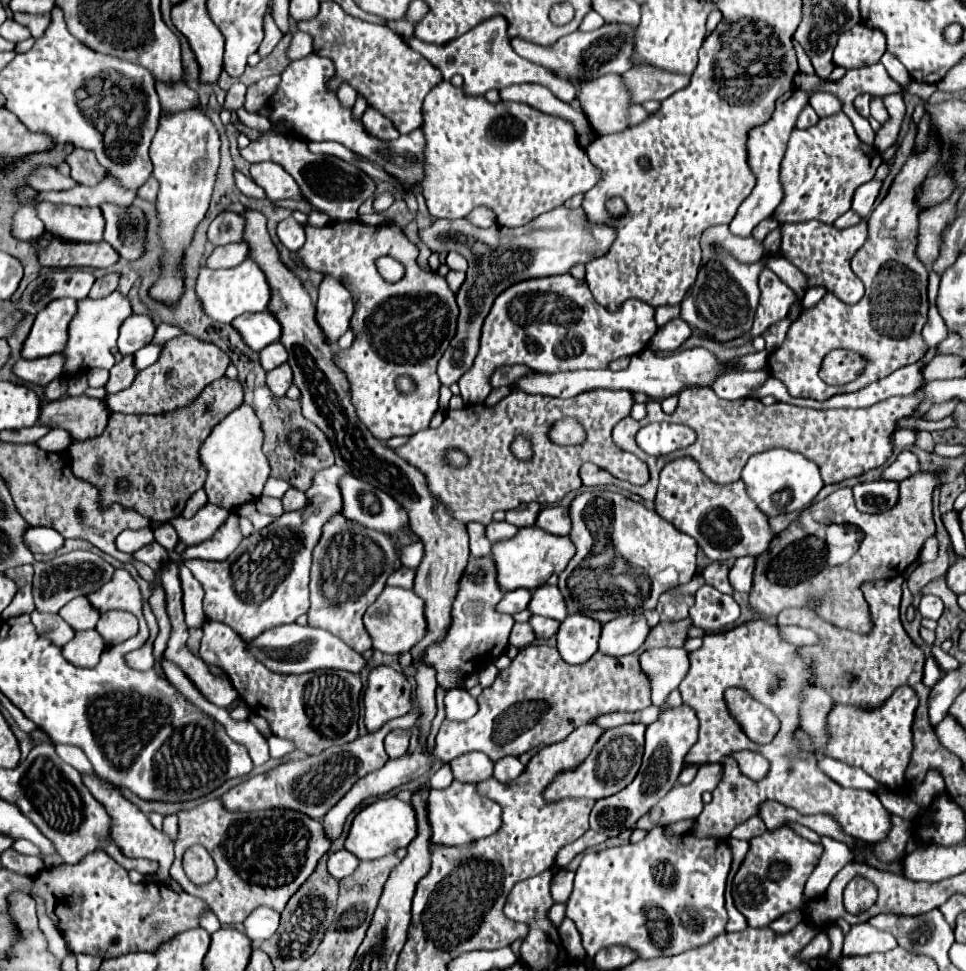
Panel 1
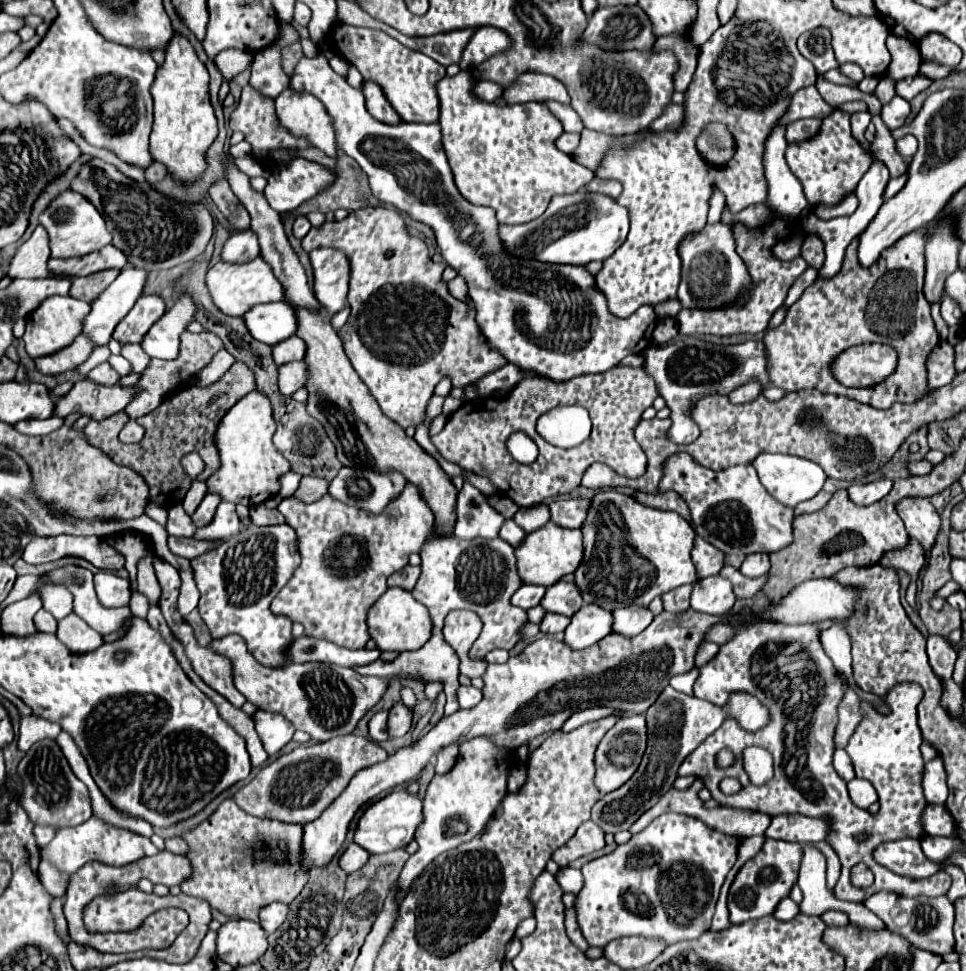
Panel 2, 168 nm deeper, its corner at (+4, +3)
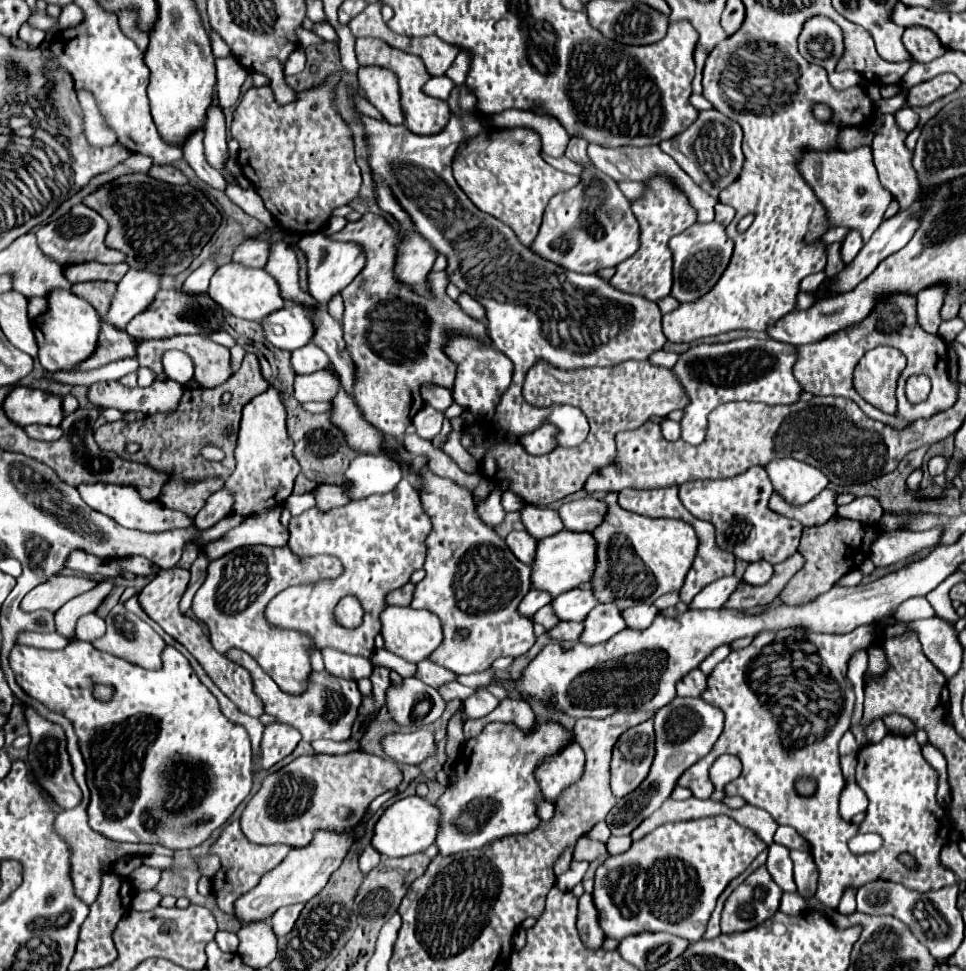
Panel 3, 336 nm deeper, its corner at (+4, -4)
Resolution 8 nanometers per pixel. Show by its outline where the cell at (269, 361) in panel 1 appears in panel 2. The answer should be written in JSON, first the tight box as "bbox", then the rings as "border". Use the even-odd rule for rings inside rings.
{"bbox":[272,336,306,366],"border":[[[290,336],[288,340],[282,340],[276,346],[272,346],[272,352],[274,352],[274,362],[278,362],[280,366],[294,360],[302,360],[306,356],[306,344],[298,336]]]}

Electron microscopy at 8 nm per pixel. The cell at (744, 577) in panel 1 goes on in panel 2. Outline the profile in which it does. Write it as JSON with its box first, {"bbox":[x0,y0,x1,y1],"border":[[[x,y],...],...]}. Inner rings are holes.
{"bbox":[740,554,770,578],"border":[[[748,554],[746,560],[742,562],[742,568],[740,568],[740,572],[746,574],[748,578],[764,576],[768,570],[770,570],[768,554]]]}

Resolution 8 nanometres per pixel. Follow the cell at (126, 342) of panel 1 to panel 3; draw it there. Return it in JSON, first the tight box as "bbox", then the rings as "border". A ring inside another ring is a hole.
{"bbox":[126,291,222,343],"border":[[[160,291],[154,301],[150,303],[150,307],[146,307],[142,313],[138,313],[128,325],[126,325],[126,333],[130,333],[134,337],[134,341],[142,343],[148,339],[166,339],[172,335],[180,335],[180,333],[200,333],[206,335],[210,331],[220,329],[220,321],[222,321],[222,309],[208,297],[208,295],[198,295],[198,297],[190,297],[182,291]]]}

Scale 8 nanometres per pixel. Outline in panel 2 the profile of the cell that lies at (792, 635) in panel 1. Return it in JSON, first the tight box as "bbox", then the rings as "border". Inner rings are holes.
{"bbox":[822,624,854,688],"border":[[[834,624],[828,630],[822,632],[822,646],[826,654],[830,654],[836,670],[842,672],[842,676],[848,680],[848,684],[854,688],[852,678],[852,656],[850,656],[850,636],[842,624]]]}

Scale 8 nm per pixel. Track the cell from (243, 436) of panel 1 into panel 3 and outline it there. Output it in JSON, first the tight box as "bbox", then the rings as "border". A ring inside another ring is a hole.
{"bbox":[224,389,300,517],"border":[[[276,389],[260,393],[244,407],[234,459],[236,469],[224,483],[224,487],[230,489],[234,497],[232,513],[248,517],[256,511],[282,505],[292,493],[292,485],[296,475],[300,473],[300,465],[292,455],[292,441],[286,433],[286,409]]]}

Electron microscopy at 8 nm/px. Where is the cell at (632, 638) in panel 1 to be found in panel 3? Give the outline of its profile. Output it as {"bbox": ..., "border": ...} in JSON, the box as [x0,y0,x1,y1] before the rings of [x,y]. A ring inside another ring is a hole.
{"bbox":[622,603,658,631],"border":[[[638,603],[638,605],[622,611],[626,627],[634,629],[634,631],[648,629],[652,625],[652,621],[654,621],[656,615],[658,615],[658,609],[654,605],[646,605],[646,603]]]}

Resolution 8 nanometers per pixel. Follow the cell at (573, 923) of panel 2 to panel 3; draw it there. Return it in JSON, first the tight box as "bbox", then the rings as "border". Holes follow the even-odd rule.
{"bbox":[578,893,604,949],"border":[[[588,893],[578,899],[578,933],[588,949],[598,949],[604,941],[604,933],[598,925],[598,913],[592,903],[592,895]]]}

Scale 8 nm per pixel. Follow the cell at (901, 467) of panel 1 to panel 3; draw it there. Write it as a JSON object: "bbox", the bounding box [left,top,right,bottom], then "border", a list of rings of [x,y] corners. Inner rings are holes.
{"bbox":[928,457,948,477],"border":[[[932,457],[932,459],[930,459],[930,463],[928,463],[928,471],[930,471],[930,475],[932,475],[932,477],[936,477],[936,475],[944,473],[944,471],[946,471],[946,467],[948,467],[948,461],[946,461],[944,457]]]}

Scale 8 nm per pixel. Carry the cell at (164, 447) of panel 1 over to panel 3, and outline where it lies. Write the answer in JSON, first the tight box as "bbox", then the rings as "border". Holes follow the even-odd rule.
{"bbox":[94,353,268,483],"border":[[[248,353],[242,361],[242,367],[238,373],[234,373],[226,383],[214,387],[214,389],[186,389],[178,409],[172,415],[150,415],[142,421],[126,423],[126,421],[114,421],[104,423],[96,429],[94,439],[100,449],[120,453],[120,457],[126,457],[128,461],[142,461],[144,465],[150,465],[152,469],[158,469],[160,473],[166,473],[168,477],[184,479],[184,483],[202,481],[208,477],[222,477],[226,479],[234,471],[234,445],[238,437],[238,423],[242,415],[242,407],[256,395],[264,393],[268,389],[266,381],[262,381],[260,367],[256,355]],[[230,391],[232,399],[230,403],[222,403],[222,393]],[[128,441],[134,441],[140,445],[140,451],[130,455],[124,451],[124,445]],[[204,445],[216,445],[224,451],[224,461],[210,463],[204,457],[200,457],[200,449]]]}

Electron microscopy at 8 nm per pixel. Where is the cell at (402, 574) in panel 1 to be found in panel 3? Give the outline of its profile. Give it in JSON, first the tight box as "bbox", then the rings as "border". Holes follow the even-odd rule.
{"bbox":[386,583,414,605],"border":[[[406,583],[402,589],[394,589],[386,595],[386,603],[388,605],[410,605],[412,601],[412,591],[414,591],[414,585],[412,583]]]}

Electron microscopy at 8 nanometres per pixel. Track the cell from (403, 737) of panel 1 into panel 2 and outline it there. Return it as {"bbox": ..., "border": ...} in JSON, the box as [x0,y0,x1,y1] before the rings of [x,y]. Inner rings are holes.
{"bbox":[388,702,414,738],"border":[[[402,702],[394,704],[390,708],[390,714],[388,714],[388,734],[390,734],[390,738],[404,736],[410,730],[412,718],[414,718],[414,712],[410,708],[406,708]]]}

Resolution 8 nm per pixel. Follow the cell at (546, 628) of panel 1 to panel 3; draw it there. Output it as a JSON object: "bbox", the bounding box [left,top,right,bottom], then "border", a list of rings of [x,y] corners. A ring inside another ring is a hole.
{"bbox":[548,621,582,641],"border":[[[560,621],[554,629],[548,631],[552,639],[566,639],[566,641],[578,641],[582,633],[582,623],[572,623],[572,621]]]}

